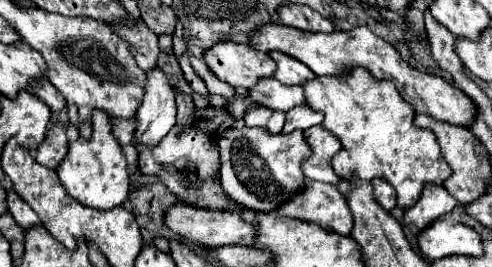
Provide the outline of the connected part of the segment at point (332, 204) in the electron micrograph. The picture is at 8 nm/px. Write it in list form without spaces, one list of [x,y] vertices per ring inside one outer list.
[[[306,179],[306,187],[280,205],[276,213],[328,227],[340,235],[350,235],[352,231],[352,213],[348,203],[338,187],[330,183]]]

